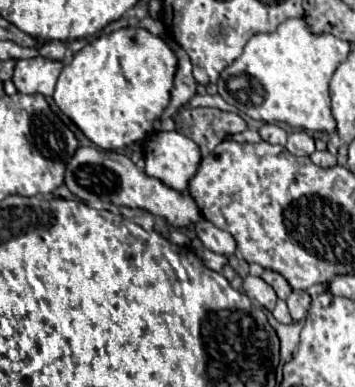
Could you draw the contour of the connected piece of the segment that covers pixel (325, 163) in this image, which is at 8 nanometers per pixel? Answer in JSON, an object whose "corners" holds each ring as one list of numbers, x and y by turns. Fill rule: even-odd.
{"corners":[[314,151,310,155,310,159,318,165,318,167,334,167,336,165,336,157,330,151]]}

